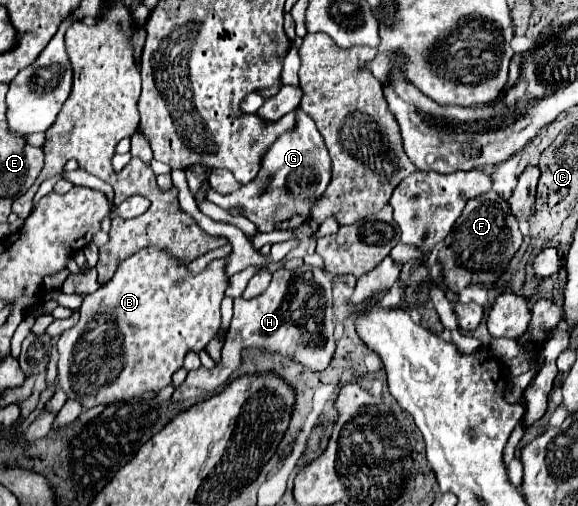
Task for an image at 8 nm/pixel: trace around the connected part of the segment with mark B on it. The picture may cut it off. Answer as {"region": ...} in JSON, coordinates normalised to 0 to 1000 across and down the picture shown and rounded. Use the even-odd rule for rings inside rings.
{"region":[[[249,488],[215,512],[183,563],[145,587],[138,634],[100,670],[100,761],[118,789],[138,792],[142,804],[156,808],[173,796],[225,789],[263,769],[277,773],[294,761],[301,733],[315,725],[318,702],[329,690],[353,690],[381,654],[381,595],[394,563],[391,524],[391,508],[370,512],[349,540],[336,543],[325,536],[322,520],[311,520],[294,500],[270,488]],[[197,654],[204,654],[208,666],[197,666]]]}

